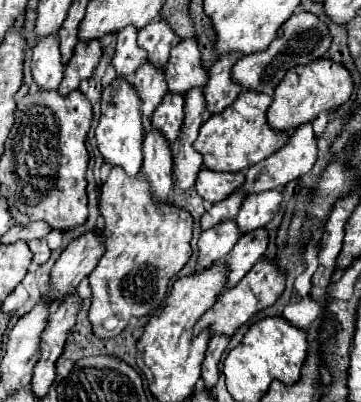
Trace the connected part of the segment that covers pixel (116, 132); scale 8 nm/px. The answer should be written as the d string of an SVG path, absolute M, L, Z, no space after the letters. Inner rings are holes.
M116 78L102 90L102 116L96 128L96 144L104 160L112 166L122 166L128 176L134 176L142 168L142 142L144 142L144 126L142 126L142 100L134 84L128 78Z

